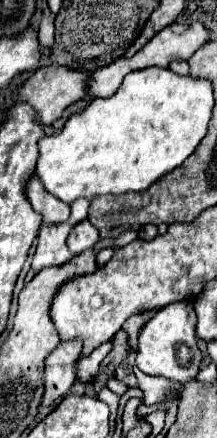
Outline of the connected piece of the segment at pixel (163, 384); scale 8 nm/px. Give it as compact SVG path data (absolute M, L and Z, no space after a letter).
M135 366L135 376L137 376L137 386L143 392L143 404L157 404L157 402L165 402L167 398L179 398L183 392L183 384L163 378L163 376L149 376L145 372L141 372Z

